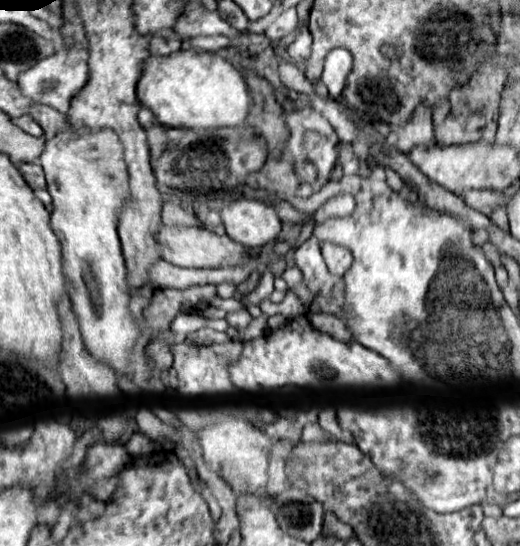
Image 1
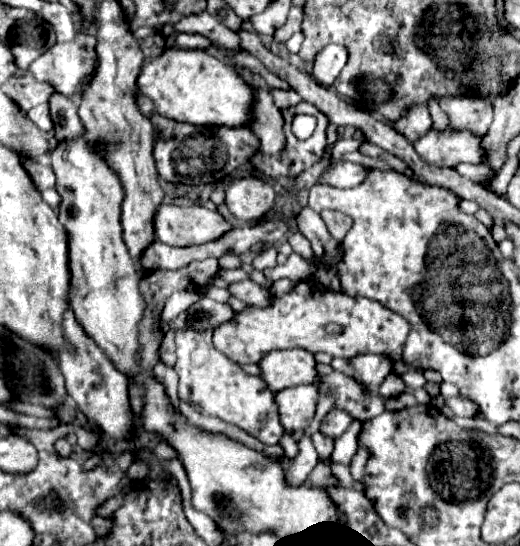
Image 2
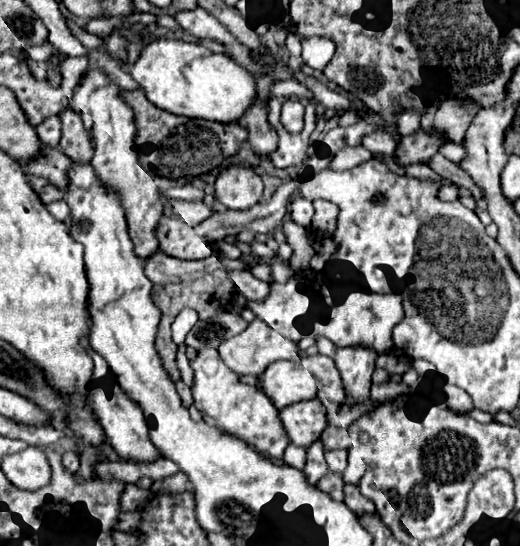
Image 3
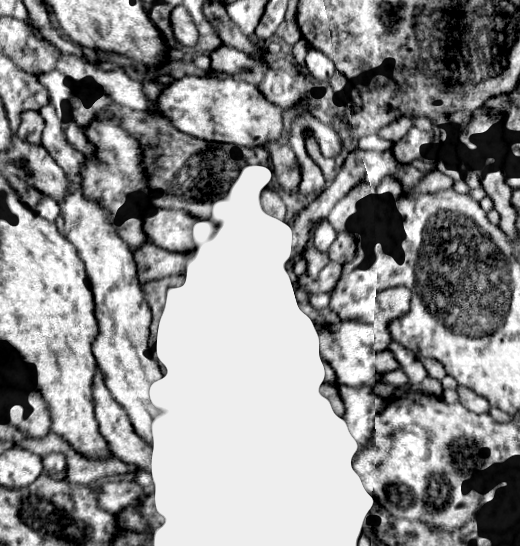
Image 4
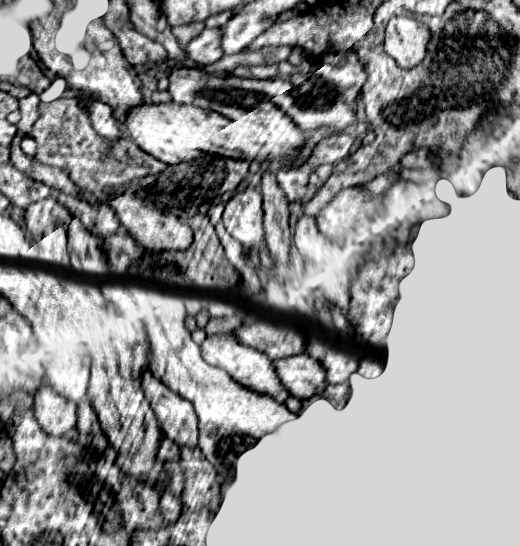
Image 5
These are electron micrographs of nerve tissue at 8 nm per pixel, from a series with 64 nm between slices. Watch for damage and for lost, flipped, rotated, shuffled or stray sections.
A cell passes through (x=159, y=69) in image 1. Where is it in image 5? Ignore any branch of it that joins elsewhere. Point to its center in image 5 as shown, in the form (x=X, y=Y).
(x=181, y=135)

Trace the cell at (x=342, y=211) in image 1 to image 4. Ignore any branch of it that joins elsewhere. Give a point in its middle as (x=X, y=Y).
(x=372, y=143)

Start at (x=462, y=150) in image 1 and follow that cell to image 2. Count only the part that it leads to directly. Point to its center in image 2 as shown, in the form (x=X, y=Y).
(x=445, y=149)

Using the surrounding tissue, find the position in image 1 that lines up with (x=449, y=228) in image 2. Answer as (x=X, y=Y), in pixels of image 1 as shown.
(x=450, y=264)

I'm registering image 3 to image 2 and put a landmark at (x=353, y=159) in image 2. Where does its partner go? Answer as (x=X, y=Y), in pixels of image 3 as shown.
(x=343, y=146)

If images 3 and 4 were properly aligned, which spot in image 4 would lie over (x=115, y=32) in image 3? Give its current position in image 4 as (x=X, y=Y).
(x=132, y=63)

